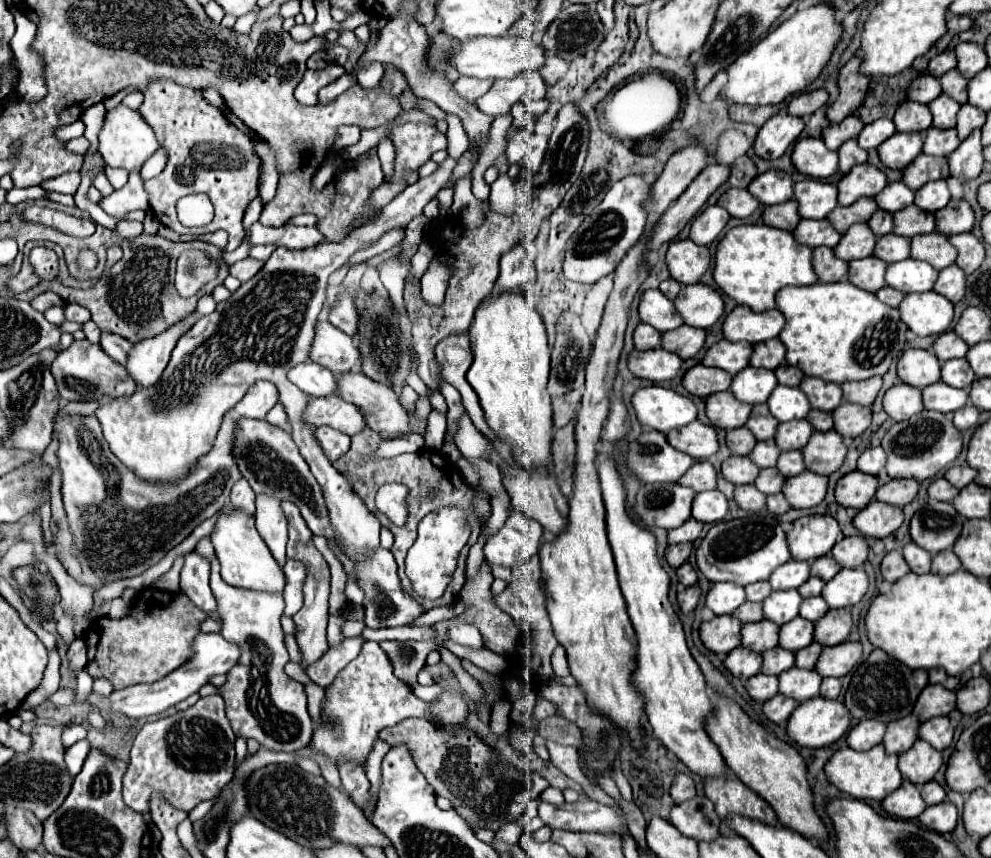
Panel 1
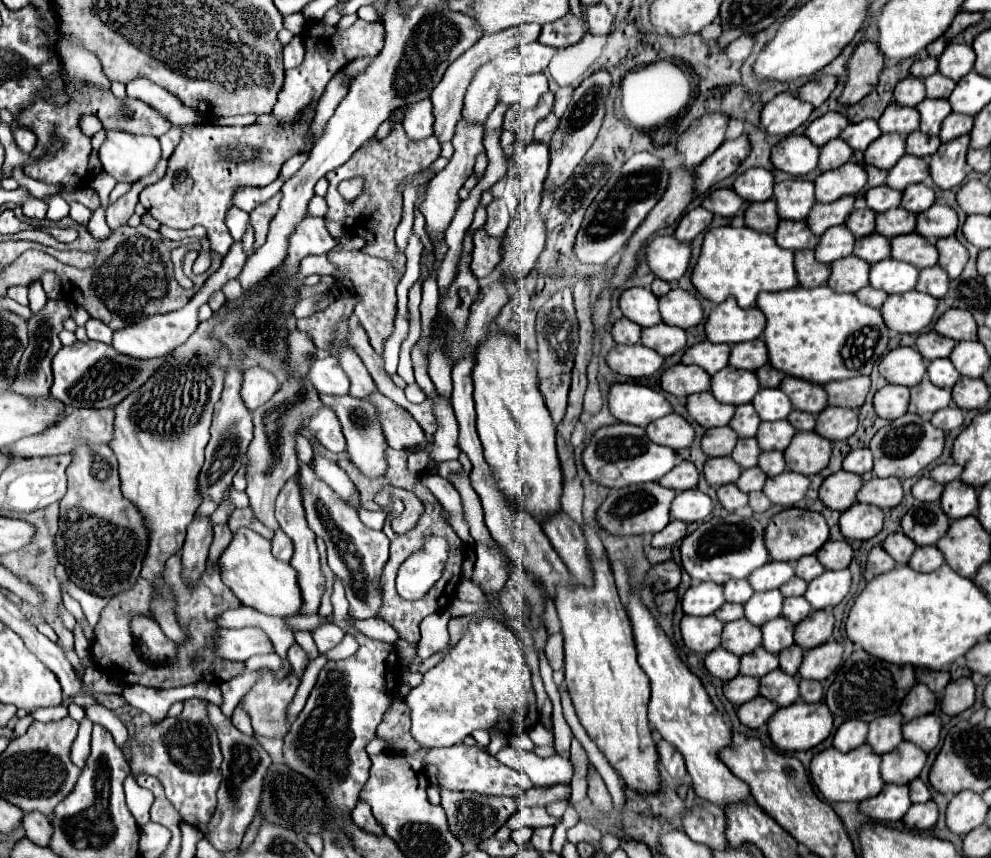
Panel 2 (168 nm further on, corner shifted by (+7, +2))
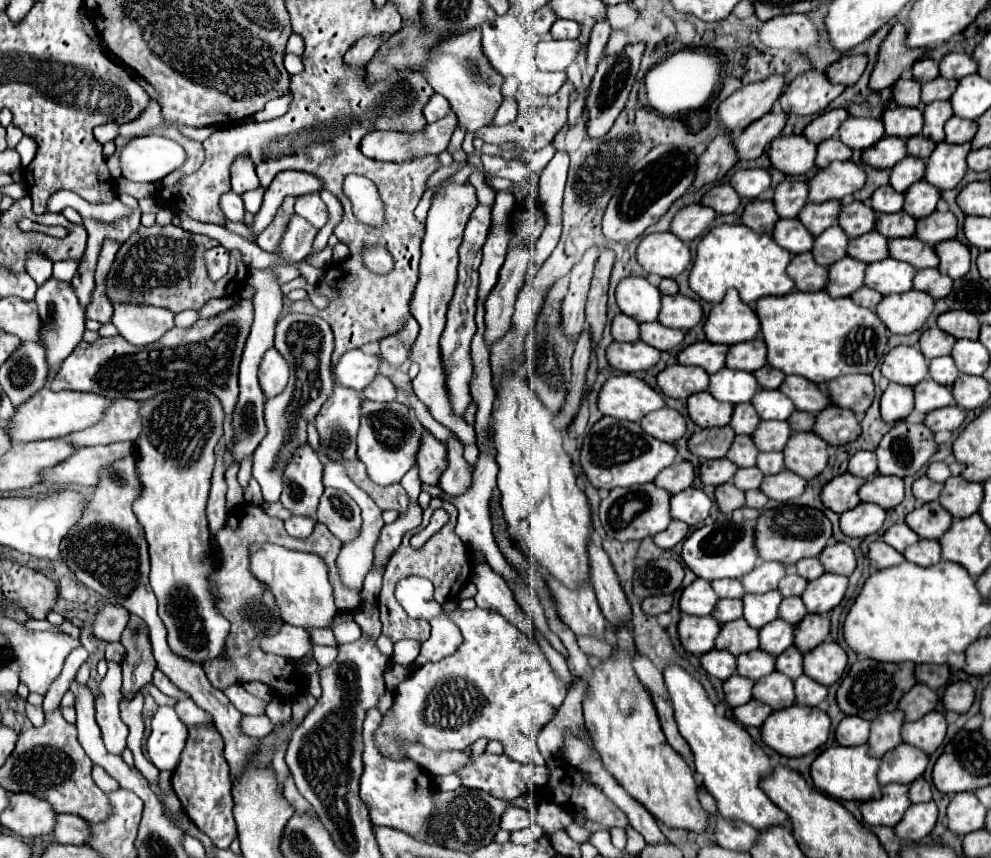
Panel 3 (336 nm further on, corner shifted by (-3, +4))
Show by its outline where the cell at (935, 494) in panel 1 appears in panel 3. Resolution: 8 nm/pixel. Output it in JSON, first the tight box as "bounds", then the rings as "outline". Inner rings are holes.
{"bounds":[912,476,942,502],"outline":[[[922,476],[922,478],[918,478],[918,480],[914,482],[912,492],[914,492],[914,496],[916,496],[918,500],[922,500],[922,502],[932,502],[932,500],[936,500],[938,494],[942,492],[942,484],[930,480],[928,476]]]}

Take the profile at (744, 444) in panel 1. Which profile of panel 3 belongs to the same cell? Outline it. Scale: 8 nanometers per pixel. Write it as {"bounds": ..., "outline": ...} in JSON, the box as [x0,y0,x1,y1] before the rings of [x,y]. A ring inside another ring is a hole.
{"bounds":[688,426,736,458],"outline":[[[730,426],[722,428],[700,428],[694,432],[694,436],[688,440],[688,448],[692,454],[700,458],[722,458],[728,454],[736,434]]]}

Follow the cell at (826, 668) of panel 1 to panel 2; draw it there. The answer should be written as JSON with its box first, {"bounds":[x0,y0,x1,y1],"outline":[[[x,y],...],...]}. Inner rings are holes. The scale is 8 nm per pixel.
{"bounds":[800,640,842,680],"outline":[[[828,640],[826,644],[804,652],[804,660],[800,664],[800,678],[806,680],[826,680],[838,666],[842,660],[842,644]]]}

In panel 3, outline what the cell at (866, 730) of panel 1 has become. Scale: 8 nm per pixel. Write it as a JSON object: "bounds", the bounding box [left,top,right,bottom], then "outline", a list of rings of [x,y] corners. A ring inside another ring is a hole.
{"bounds":[836,716,870,746],"outline":[[[846,716],[836,728],[836,740],[842,746],[866,744],[868,736],[870,736],[870,722],[856,716]]]}

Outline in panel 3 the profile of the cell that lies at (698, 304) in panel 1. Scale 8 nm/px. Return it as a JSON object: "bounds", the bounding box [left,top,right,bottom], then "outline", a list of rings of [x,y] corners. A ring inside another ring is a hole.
{"bounds":[658,294,702,330],"outline":[[[682,294],[662,296],[662,310],[658,322],[666,328],[690,330],[702,320],[702,314],[702,306],[692,298],[686,298]]]}

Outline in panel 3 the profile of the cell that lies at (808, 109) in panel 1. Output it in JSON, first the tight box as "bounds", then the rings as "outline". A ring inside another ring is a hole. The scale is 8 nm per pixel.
{"bounds":[826,56,866,86],"outline":[[[842,56],[836,60],[828,70],[826,76],[832,84],[842,84],[842,86],[852,86],[858,82],[866,68],[866,56]]]}

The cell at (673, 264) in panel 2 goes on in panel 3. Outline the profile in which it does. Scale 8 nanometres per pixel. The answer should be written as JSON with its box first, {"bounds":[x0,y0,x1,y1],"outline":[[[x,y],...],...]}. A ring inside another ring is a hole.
{"bounds":[636,232,692,278],"outline":[[[672,232],[644,236],[636,254],[642,268],[660,278],[676,278],[692,262],[690,248]]]}

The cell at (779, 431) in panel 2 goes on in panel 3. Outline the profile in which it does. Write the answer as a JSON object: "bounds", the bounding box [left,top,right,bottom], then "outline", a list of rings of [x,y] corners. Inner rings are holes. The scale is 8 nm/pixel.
{"bounds":[752,420,792,452],"outline":[[[768,420],[768,422],[760,422],[752,438],[760,452],[772,452],[772,450],[784,450],[790,436],[792,436],[792,430],[788,422]]]}

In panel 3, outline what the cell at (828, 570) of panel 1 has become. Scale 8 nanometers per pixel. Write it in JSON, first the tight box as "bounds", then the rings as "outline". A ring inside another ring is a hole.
{"bounds":[796,558,824,580],"outline":[[[802,558],[802,562],[796,562],[796,572],[806,580],[816,580],[824,574],[824,566],[820,558]]]}

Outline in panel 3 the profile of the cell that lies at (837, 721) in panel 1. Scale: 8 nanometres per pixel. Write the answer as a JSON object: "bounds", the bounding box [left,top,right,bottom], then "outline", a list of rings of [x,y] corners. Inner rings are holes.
{"bounds":[762,704,832,758],"outline":[[[792,704],[790,708],[770,714],[770,718],[762,724],[762,738],[772,750],[780,752],[782,756],[792,758],[792,756],[804,756],[804,754],[820,748],[828,740],[830,728],[832,728],[832,720],[820,708]]]}

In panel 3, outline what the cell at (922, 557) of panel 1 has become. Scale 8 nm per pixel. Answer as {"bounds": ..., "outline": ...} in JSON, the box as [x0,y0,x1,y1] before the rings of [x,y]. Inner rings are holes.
{"bounds":[884,524,920,552],"outline":[[[894,524],[884,534],[884,542],[890,544],[892,548],[896,548],[898,552],[904,552],[908,546],[912,546],[918,540],[920,540],[918,534],[914,530],[910,530],[908,524]]]}

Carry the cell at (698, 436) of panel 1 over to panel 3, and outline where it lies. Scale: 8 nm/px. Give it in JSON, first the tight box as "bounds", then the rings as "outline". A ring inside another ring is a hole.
{"bounds":[640,408,686,444],"outline":[[[664,408],[658,412],[646,414],[642,418],[640,426],[644,428],[646,434],[650,434],[662,442],[668,442],[668,444],[674,444],[676,440],[680,440],[686,434],[684,416],[672,408]]]}

